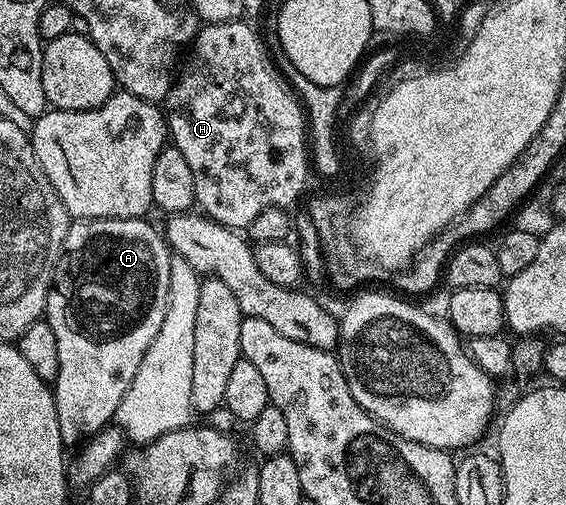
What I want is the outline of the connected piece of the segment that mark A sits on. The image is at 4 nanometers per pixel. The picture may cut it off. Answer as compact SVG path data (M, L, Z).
M141 217L103 221L74 219L68 227L44 314L56 334L60 354L60 371L52 383L52 392L63 446L81 446L114 421L120 399L124 399L132 379L136 379L140 359L152 347L152 339L156 339L166 318L172 250L165 236L148 222Z

